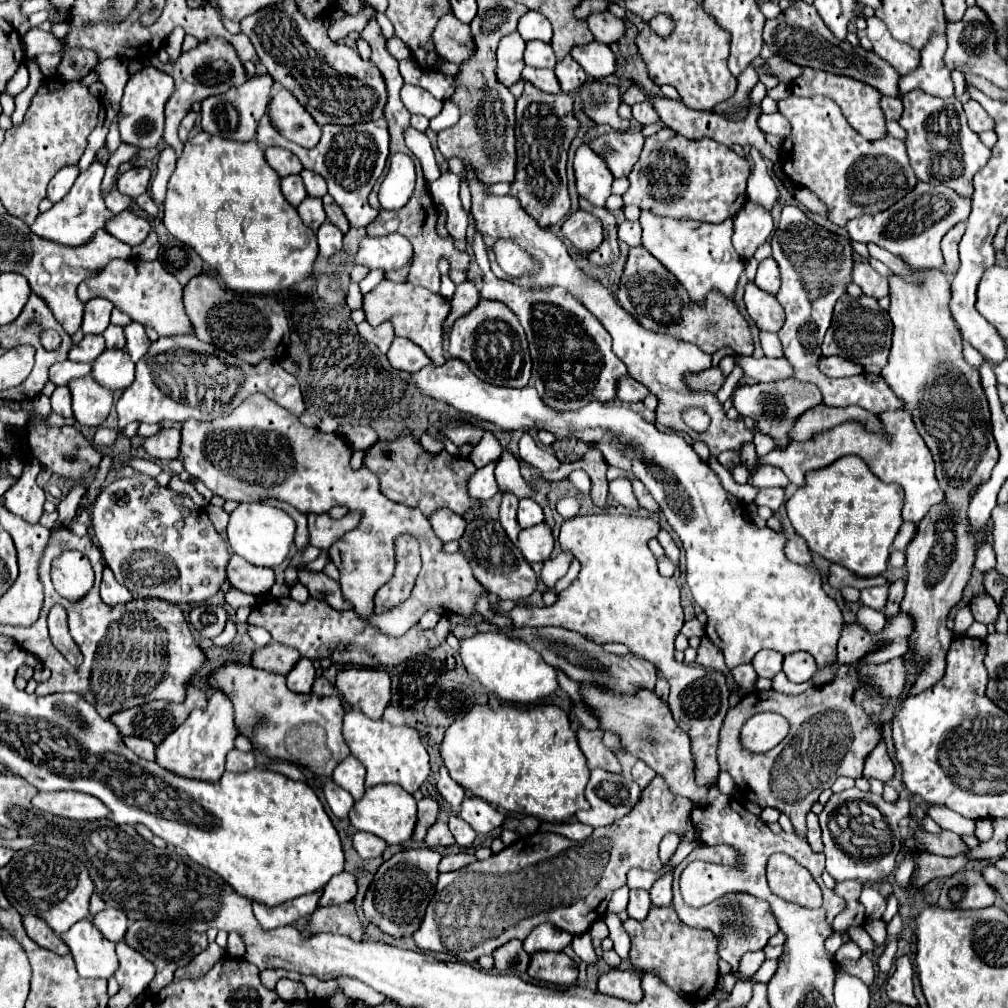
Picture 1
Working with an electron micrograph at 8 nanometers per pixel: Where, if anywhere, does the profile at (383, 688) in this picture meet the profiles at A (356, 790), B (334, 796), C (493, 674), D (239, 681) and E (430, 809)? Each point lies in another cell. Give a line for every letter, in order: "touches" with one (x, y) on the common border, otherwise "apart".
A: apart
B: apart
C: apart
D: touches (342, 698)
E: apart

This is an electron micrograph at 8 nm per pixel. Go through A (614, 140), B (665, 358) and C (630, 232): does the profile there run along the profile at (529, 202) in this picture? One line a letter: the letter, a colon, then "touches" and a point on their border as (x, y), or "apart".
A: apart
B: touches (527, 212)
C: apart

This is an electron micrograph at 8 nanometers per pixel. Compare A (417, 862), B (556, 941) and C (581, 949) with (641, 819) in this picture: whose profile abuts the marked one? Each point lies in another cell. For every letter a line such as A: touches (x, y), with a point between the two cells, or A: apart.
A: touches (427, 906)
B: touches (553, 925)
C: touches (581, 933)

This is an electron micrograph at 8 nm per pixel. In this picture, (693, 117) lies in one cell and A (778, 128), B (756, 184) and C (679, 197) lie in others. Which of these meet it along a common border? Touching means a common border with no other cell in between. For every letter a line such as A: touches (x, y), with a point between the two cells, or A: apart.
A: touches (757, 125)
B: touches (759, 152)
C: touches (698, 139)

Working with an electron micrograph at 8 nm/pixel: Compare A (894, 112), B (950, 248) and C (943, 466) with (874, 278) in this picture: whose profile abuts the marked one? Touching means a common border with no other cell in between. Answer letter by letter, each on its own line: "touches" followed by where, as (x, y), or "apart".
A: apart
B: apart
C: touches (888, 287)

